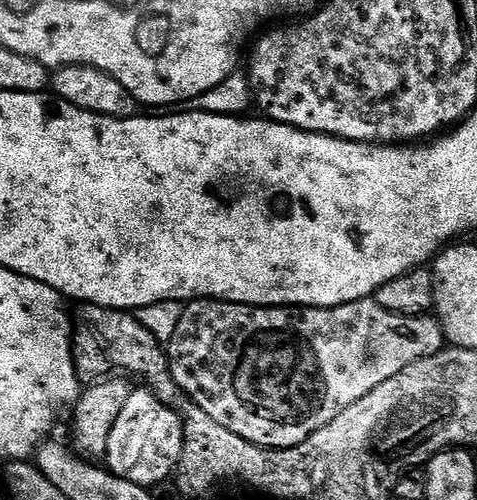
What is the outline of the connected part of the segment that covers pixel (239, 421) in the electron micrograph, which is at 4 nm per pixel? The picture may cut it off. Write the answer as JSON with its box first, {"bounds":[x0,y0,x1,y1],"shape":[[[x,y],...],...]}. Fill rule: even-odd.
{"bounds":[166,298,446,450],"shape":[[[198,298],[181,309],[177,327],[171,339],[166,342],[168,356],[168,371],[172,373],[172,379],[181,395],[186,396],[187,401],[198,404],[210,420],[218,420],[222,428],[230,428],[234,436],[242,436],[242,440],[253,442],[255,446],[264,446],[267,450],[285,450],[294,448],[305,442],[318,428],[328,428],[334,416],[337,416],[344,408],[349,408],[355,401],[366,396],[366,392],[374,392],[378,384],[390,380],[390,376],[398,376],[402,368],[406,368],[411,362],[417,362],[431,354],[437,354],[445,345],[446,339],[441,333],[439,322],[435,317],[401,318],[398,314],[386,314],[381,310],[375,300],[365,300],[361,303],[351,302],[345,306],[331,306],[319,310],[316,306],[247,306],[241,302],[220,302],[216,298]]]}

